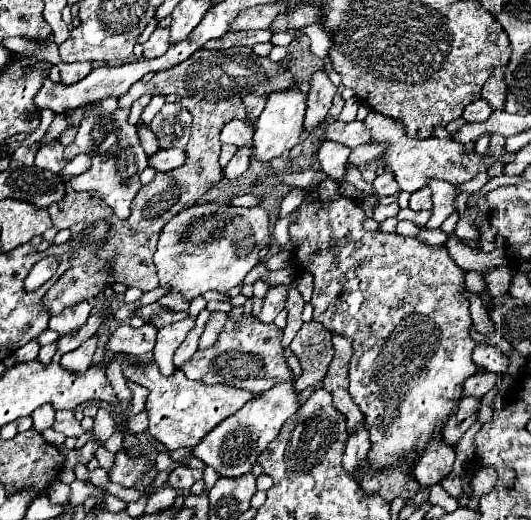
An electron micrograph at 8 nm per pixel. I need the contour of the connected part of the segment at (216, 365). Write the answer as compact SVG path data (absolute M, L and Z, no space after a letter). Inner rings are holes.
M241 314L237 318L229 318L217 342L207 350L197 350L181 366L181 370L189 380L201 380L205 384L223 382L227 386L243 388L253 394L263 394L275 384L285 382L293 376L293 370L281 346L281 338L283 330L279 330L275 324L261 324L255 316Z

